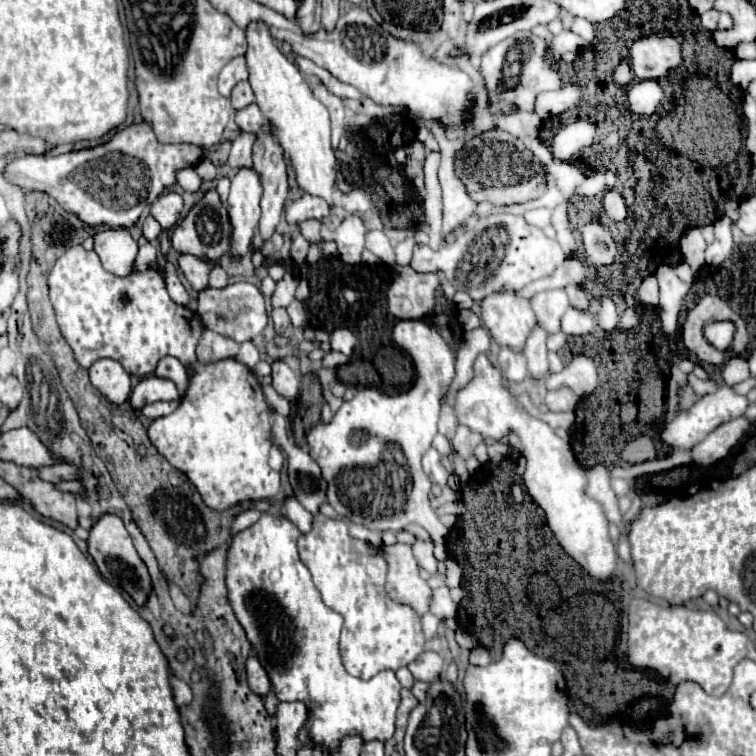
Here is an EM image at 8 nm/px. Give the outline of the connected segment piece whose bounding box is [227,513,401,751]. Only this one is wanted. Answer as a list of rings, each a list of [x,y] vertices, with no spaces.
[[[263,513],[259,521],[233,537],[227,561],[227,589],[233,611],[243,625],[259,661],[267,669],[279,701],[301,701],[309,709],[305,727],[299,733],[303,745],[321,745],[323,751],[337,751],[343,735],[359,733],[363,741],[387,741],[395,733],[395,711],[399,707],[401,685],[393,671],[381,671],[375,677],[375,703],[371,703],[371,679],[363,681],[347,675],[339,655],[339,633],[343,617],[321,601],[309,569],[297,555],[297,537],[301,531],[285,517]]]

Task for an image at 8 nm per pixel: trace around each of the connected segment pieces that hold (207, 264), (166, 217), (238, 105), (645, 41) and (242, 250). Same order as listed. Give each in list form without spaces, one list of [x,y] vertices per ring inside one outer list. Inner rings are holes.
[[[177,253],[177,263],[181,273],[187,277],[187,281],[195,291],[207,289],[207,277],[211,269],[217,265],[217,261],[207,261],[189,253]]]
[[[167,191],[157,197],[157,201],[151,205],[151,215],[159,221],[163,229],[173,227],[179,221],[179,215],[183,211],[183,199],[175,191]]]
[[[241,81],[241,83],[237,83],[235,87],[233,87],[233,91],[231,91],[231,105],[233,105],[233,109],[243,109],[243,107],[247,107],[247,105],[251,105],[253,103],[253,99],[255,99],[255,95],[253,95],[253,91],[251,91],[251,87],[249,87],[249,83],[247,81]]]
[[[669,31],[641,37],[631,47],[631,69],[639,79],[661,79],[681,63],[679,39]]]
[[[241,167],[235,177],[231,179],[231,193],[229,193],[229,217],[233,225],[233,237],[229,253],[231,257],[239,259],[247,253],[255,227],[259,223],[259,201],[263,195],[261,173],[253,167]]]

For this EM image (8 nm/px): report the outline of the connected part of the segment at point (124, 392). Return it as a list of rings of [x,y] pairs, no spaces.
[[[101,359],[89,367],[91,383],[115,405],[127,401],[131,393],[129,373],[115,359]]]

